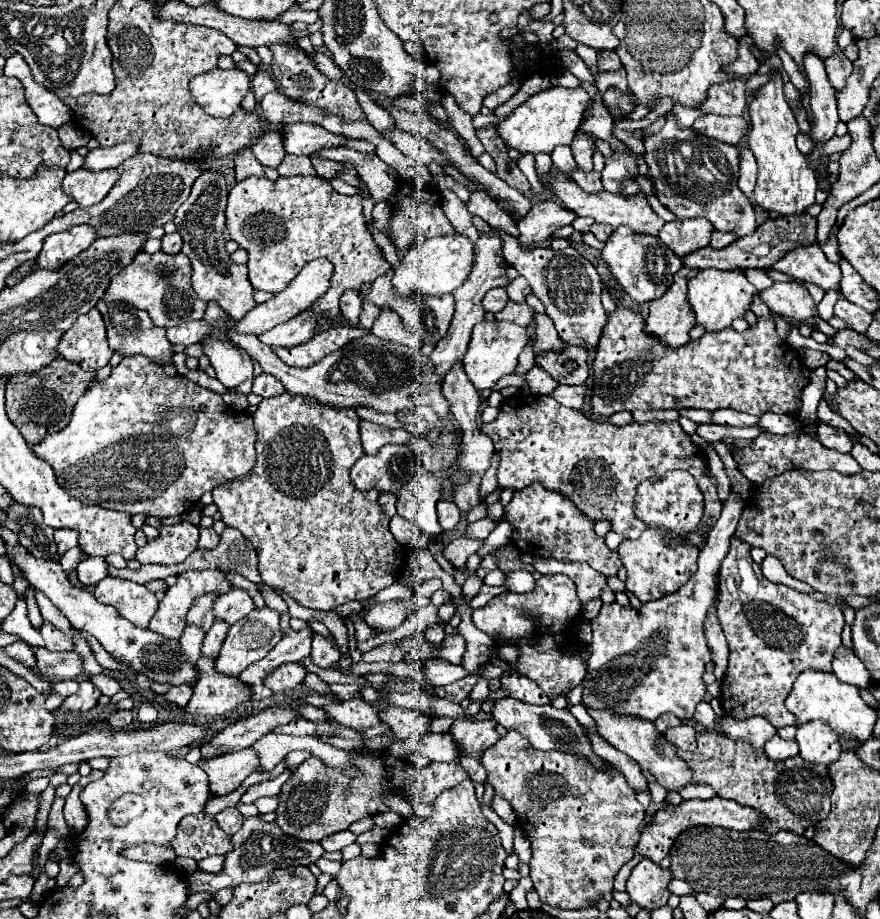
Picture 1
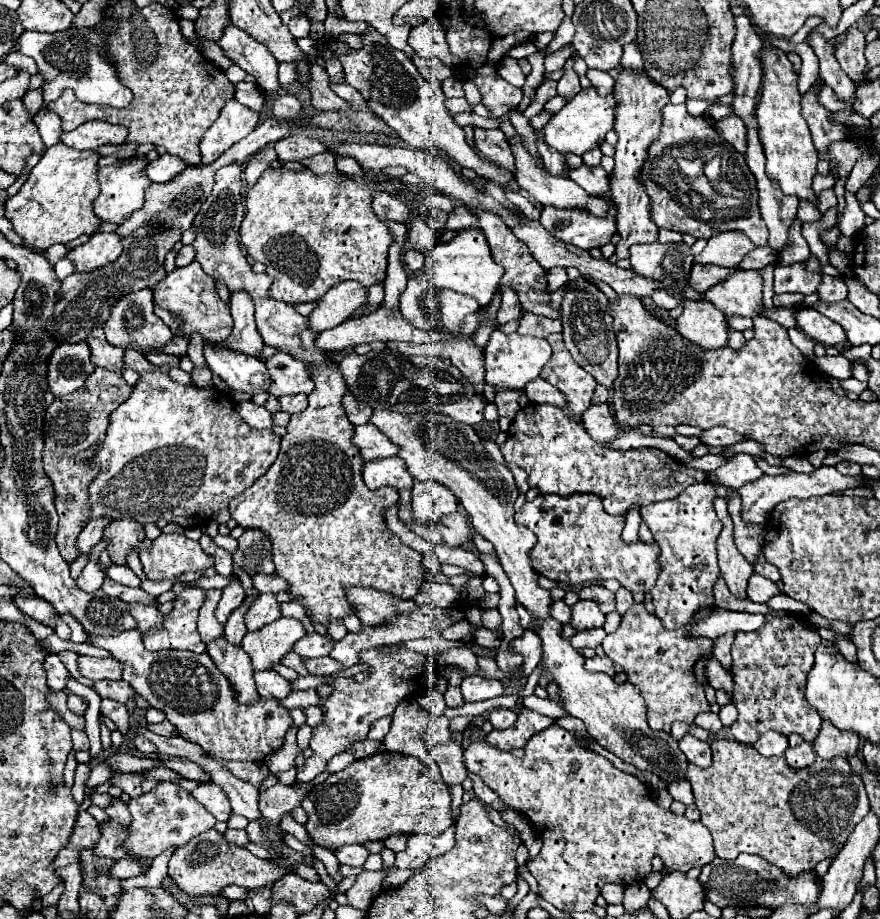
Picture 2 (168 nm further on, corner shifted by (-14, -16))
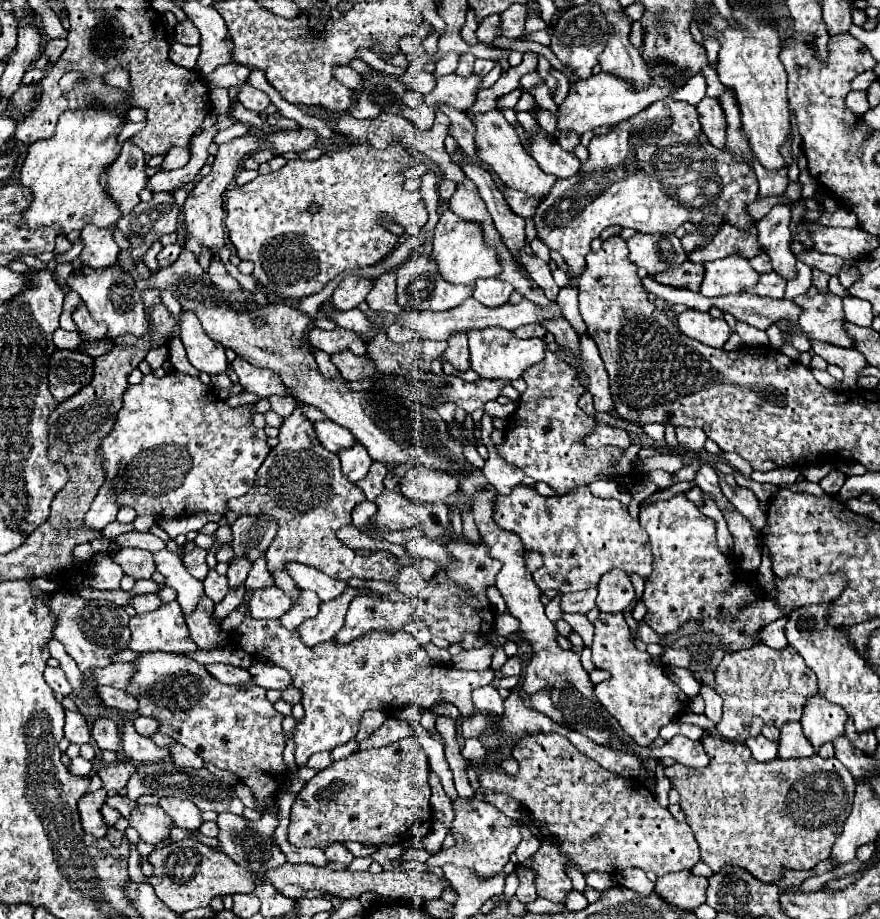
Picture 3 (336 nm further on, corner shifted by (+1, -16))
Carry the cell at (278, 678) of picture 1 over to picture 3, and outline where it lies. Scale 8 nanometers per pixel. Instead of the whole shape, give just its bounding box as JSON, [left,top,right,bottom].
[207,664,253,684]

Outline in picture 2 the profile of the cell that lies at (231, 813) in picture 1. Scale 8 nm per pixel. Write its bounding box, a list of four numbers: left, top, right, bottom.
[224,828,248,846]

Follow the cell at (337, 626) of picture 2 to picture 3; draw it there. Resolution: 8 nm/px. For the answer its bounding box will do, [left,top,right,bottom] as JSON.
[272,571,301,603]

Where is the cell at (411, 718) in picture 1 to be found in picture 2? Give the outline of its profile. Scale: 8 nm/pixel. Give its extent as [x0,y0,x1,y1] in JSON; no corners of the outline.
[432,740,466,786]

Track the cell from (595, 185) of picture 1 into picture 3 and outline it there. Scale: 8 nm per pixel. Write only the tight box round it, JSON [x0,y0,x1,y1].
[531,134,581,178]

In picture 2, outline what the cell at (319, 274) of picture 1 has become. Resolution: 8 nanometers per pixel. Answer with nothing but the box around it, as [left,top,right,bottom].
[308,282,368,332]

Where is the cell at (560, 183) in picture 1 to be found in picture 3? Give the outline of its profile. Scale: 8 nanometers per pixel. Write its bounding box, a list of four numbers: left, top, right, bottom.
[473,110,557,196]

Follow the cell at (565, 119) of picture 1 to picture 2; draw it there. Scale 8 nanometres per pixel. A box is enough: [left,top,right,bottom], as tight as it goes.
[544,86,616,154]

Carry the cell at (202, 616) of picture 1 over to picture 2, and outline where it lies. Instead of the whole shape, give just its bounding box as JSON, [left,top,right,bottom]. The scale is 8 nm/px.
[216,580,246,624]

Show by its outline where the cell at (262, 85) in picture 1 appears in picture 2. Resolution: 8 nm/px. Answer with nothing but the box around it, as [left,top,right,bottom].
[218,24,280,94]

